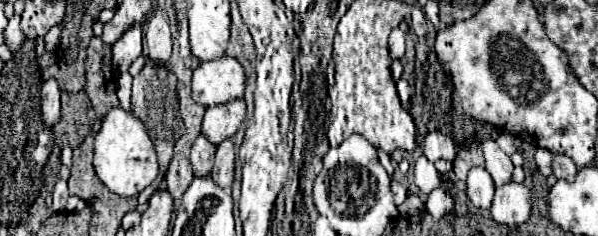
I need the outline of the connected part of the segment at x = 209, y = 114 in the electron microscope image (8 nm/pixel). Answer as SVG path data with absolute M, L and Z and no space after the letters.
M235 99L227 105L215 105L205 109L203 117L203 135L209 143L219 145L223 139L229 139L237 133L245 121L245 101Z

